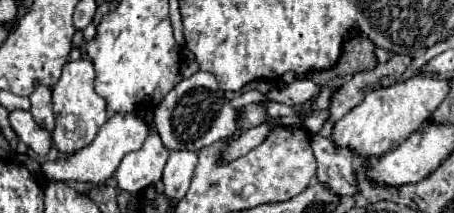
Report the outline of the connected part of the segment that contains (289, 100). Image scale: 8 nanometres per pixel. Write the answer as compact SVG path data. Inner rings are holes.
M299 77L295 79L291 85L285 85L283 89L273 89L267 93L267 97L271 101L281 101L285 105L291 105L291 107L299 107L299 105L305 105L307 101L315 99L319 95L321 87L315 85L309 77Z

